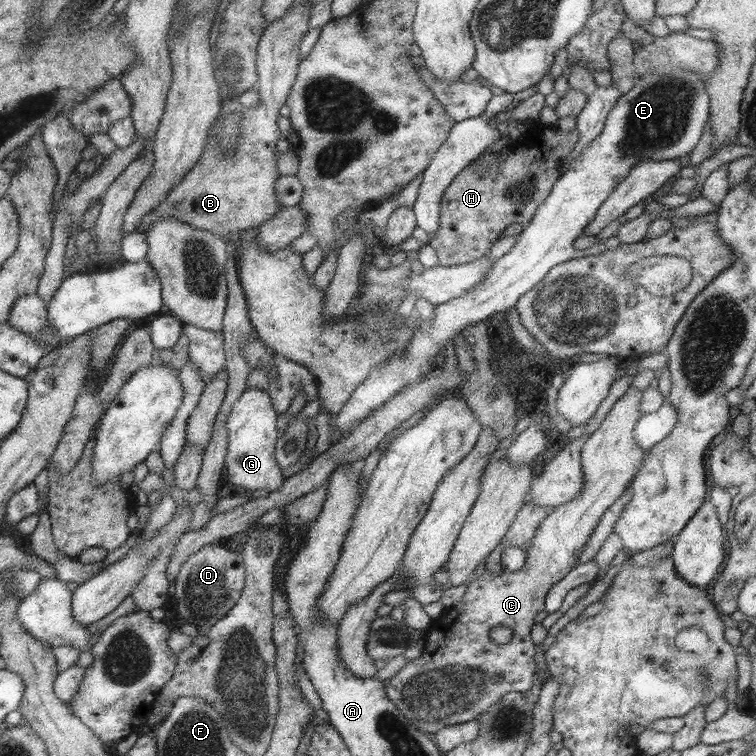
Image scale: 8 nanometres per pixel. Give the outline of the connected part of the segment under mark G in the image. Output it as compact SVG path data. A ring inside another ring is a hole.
M246 388L239 399L231 405L225 419L225 430L228 430L227 453L223 476L233 486L241 486L250 492L266 490L271 492L279 489L285 480L281 468L274 457L274 444L277 440L276 416L273 402L263 388Z

